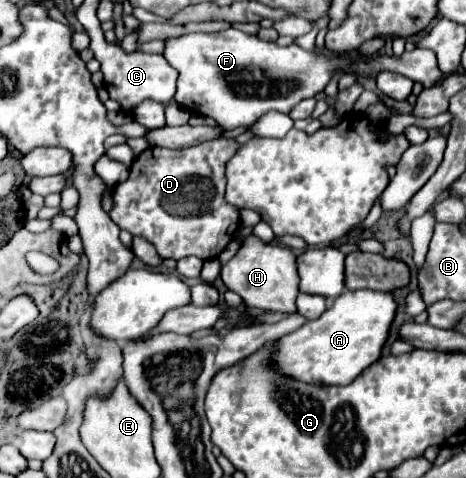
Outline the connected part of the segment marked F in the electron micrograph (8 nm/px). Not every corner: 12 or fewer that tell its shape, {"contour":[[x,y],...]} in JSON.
{"contour":[[234,28],[166,40],[174,100],[226,130],[290,114],[334,72],[436,84],[432,50],[284,48]]}

